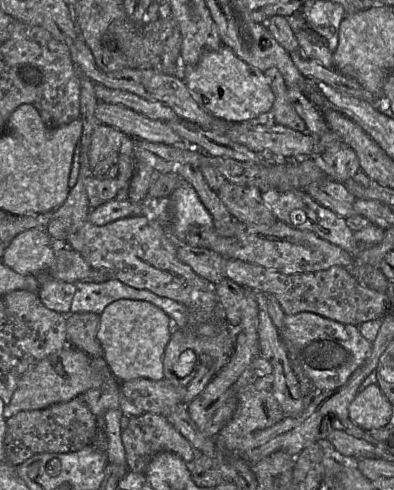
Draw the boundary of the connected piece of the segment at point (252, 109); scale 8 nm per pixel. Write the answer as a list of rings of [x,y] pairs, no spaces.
[[[222,46],[216,51],[206,52],[199,62],[192,67],[185,67],[179,63],[179,74],[185,81],[197,103],[210,114],[226,121],[245,122],[255,119],[262,113],[271,110],[274,103],[274,93],[265,74],[240,59],[229,47]]]

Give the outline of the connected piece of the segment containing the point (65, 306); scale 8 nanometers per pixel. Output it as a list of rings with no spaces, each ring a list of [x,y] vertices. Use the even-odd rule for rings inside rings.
[[[50,278],[41,284],[38,297],[48,309],[68,315],[76,291],[75,283]]]

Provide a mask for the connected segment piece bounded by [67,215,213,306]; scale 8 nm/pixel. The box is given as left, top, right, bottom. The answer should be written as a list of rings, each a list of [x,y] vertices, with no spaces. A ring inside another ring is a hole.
[[[144,215],[121,218],[105,225],[86,220],[67,237],[67,244],[93,269],[112,270],[116,278],[134,288],[146,289],[188,306],[193,293],[204,293],[213,285],[176,256],[178,239],[161,221]]]

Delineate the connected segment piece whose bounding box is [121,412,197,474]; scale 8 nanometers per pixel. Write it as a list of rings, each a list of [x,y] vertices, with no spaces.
[[[144,412],[137,417],[131,417],[127,427],[121,433],[122,443],[127,459],[128,470],[144,474],[152,458],[160,452],[172,452],[190,464],[197,457],[191,443],[159,414]]]

